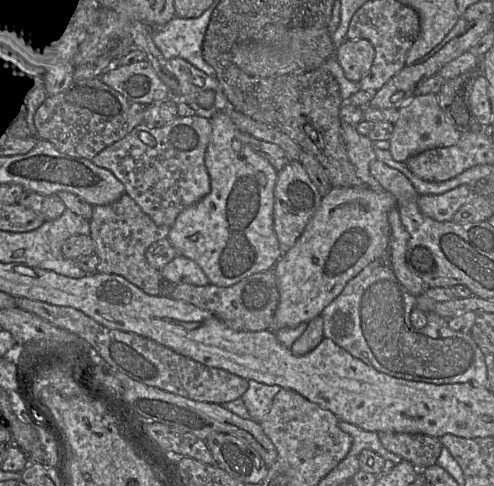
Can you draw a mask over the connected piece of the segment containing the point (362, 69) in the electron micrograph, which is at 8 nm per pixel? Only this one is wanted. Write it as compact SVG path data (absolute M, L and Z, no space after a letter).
M346 39L335 48L335 57L343 69L345 77L355 83L364 78L371 69L375 51L366 39Z

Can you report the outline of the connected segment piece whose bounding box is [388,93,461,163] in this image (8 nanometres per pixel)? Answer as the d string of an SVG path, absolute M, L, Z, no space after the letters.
M436 94L415 96L398 109L398 119L393 124L393 133L389 141L389 152L393 160L406 162L410 157L433 148L455 145L460 139L460 132L449 124L438 104Z

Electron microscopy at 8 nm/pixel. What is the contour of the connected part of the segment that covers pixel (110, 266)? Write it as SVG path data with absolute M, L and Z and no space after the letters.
M126 193L111 204L93 206L89 224L90 237L99 258L98 273L120 275L148 295L161 294L162 275L147 262L145 253L151 244L167 238L171 227L156 224Z

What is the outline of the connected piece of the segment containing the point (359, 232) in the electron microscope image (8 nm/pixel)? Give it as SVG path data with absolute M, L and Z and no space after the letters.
M332 187L322 197L319 207L295 244L287 252L281 254L272 269L279 292L279 303L271 328L267 330L276 333L278 329L308 323L321 315L324 308L341 293L352 278L369 263L388 253L388 214L393 208L397 208L396 198L385 190L376 192L368 187Z

